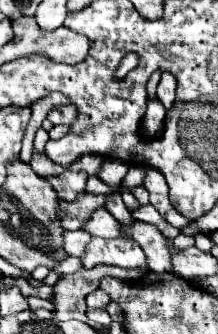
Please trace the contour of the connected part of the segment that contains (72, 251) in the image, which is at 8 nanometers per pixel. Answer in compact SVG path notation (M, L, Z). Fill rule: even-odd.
M76 230L76 232L64 232L64 244L62 250L68 256L80 256L84 254L84 246L90 242L92 236L88 236L88 232L84 230Z

